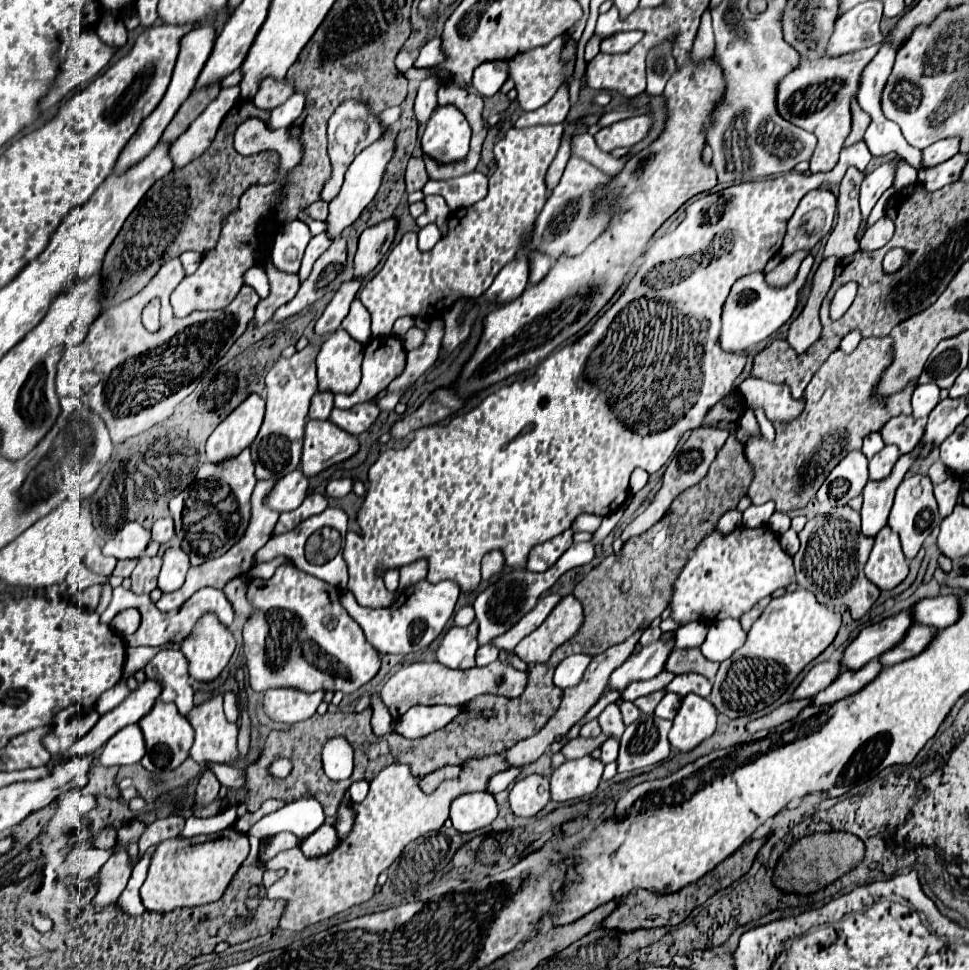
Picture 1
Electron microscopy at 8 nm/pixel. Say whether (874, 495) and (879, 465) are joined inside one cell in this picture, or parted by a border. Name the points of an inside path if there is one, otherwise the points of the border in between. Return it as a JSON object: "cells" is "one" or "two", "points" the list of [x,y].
{"cells":"two","points":[[870,480],[880,481],[888,477],[899,457],[903,455]]}

